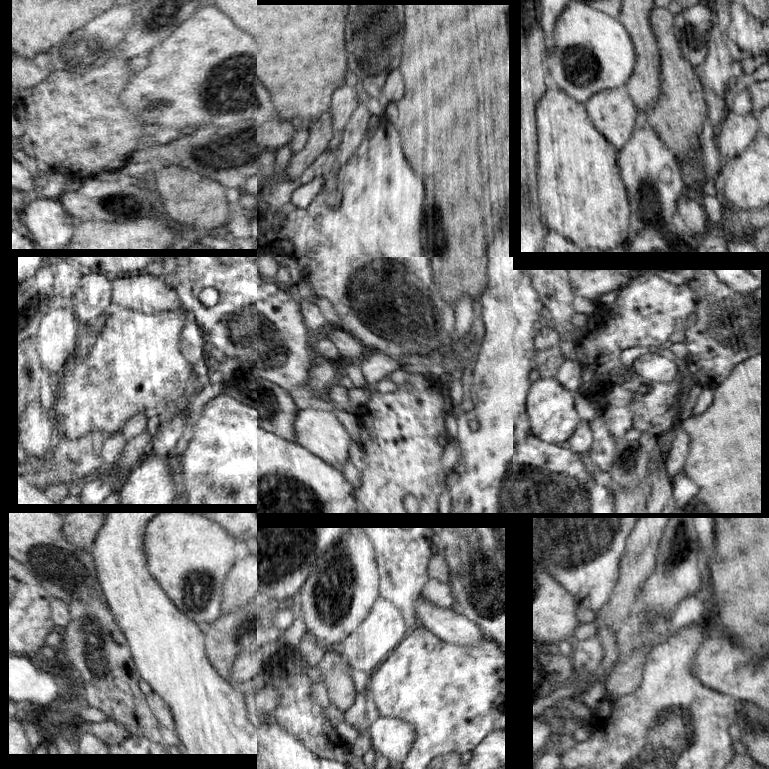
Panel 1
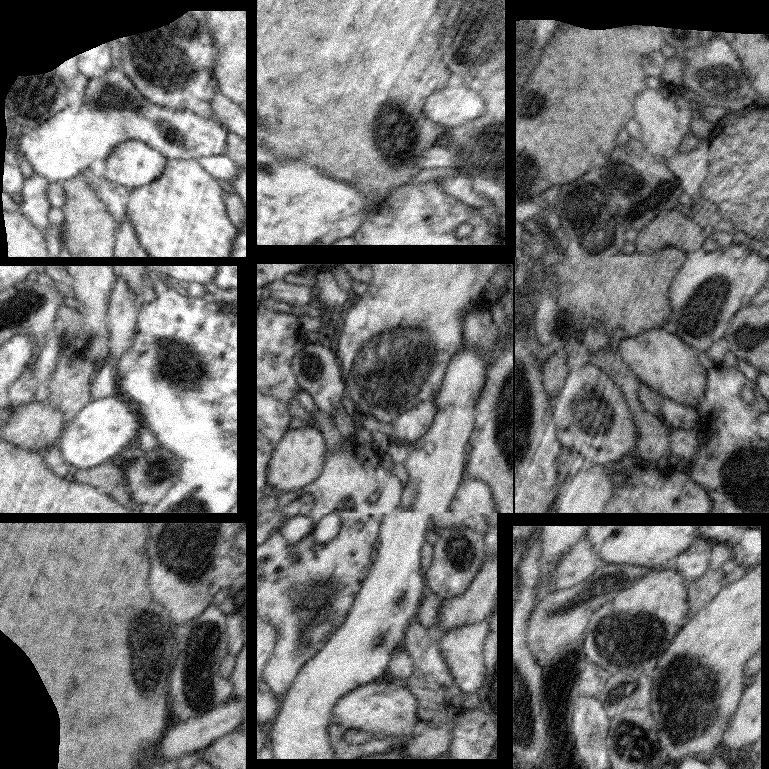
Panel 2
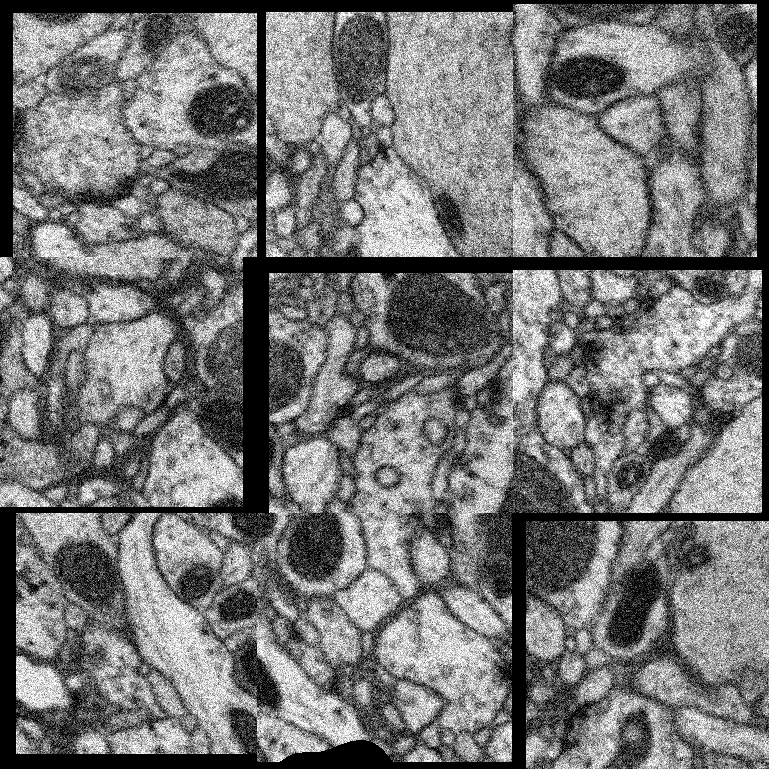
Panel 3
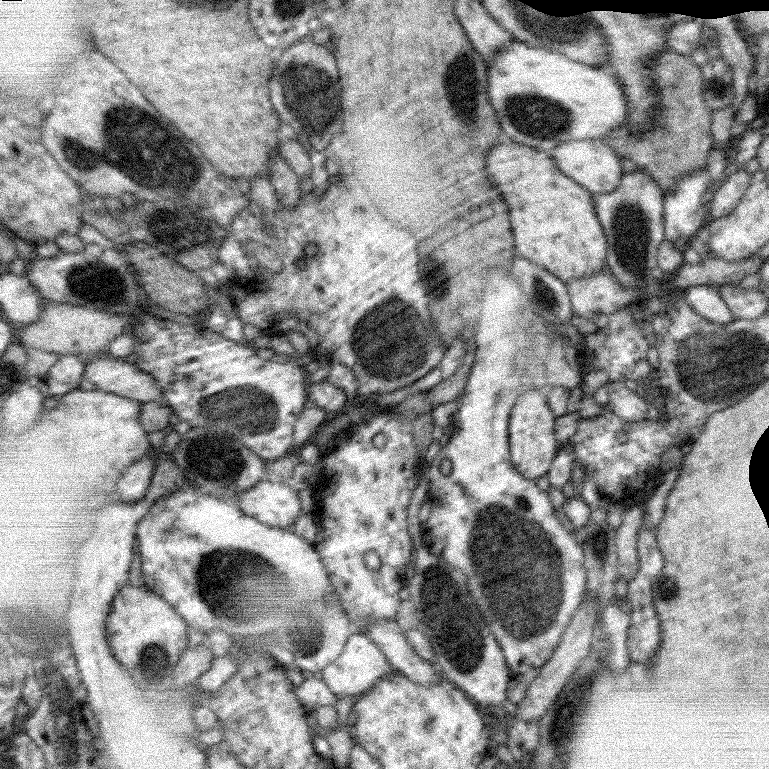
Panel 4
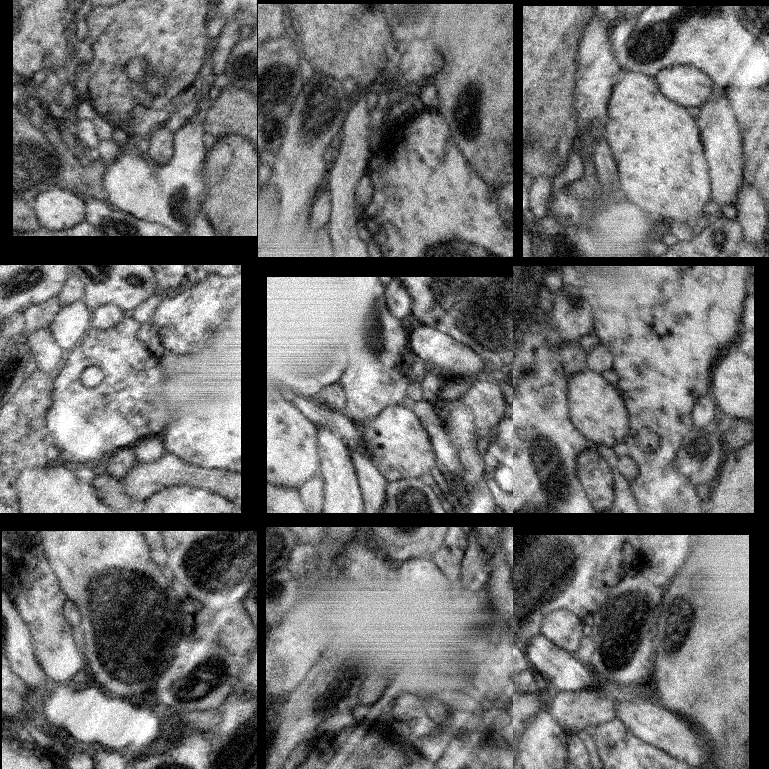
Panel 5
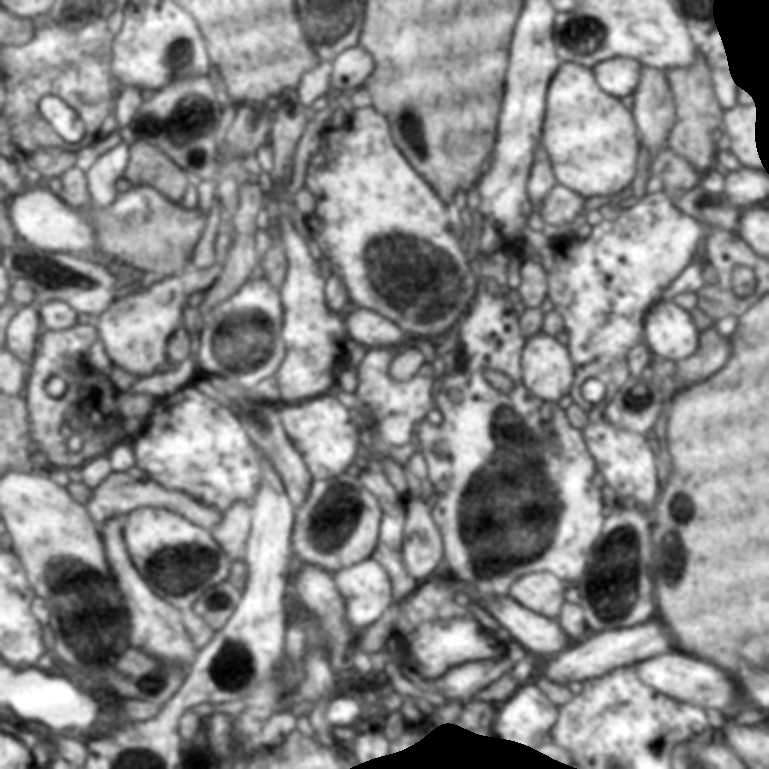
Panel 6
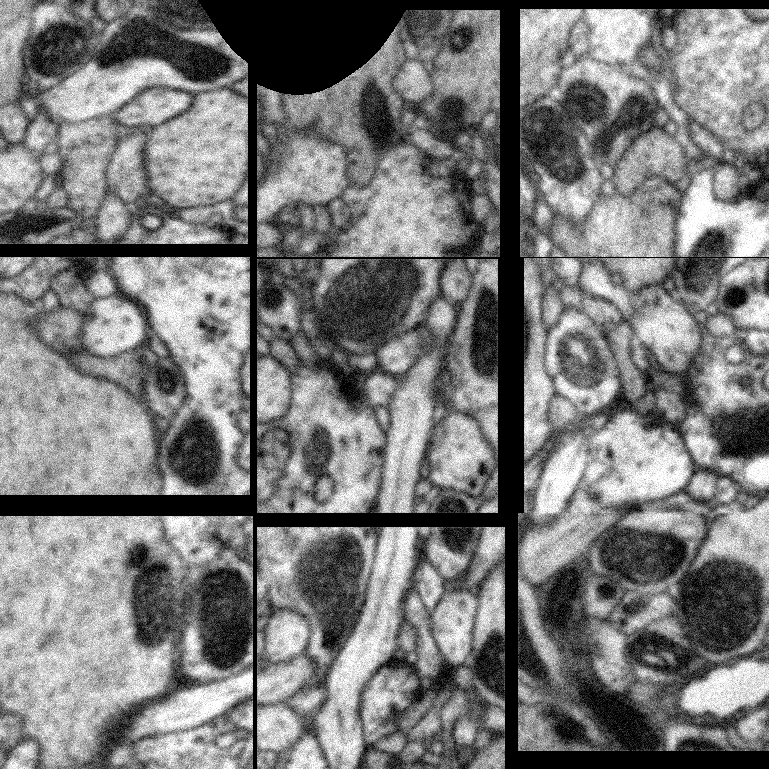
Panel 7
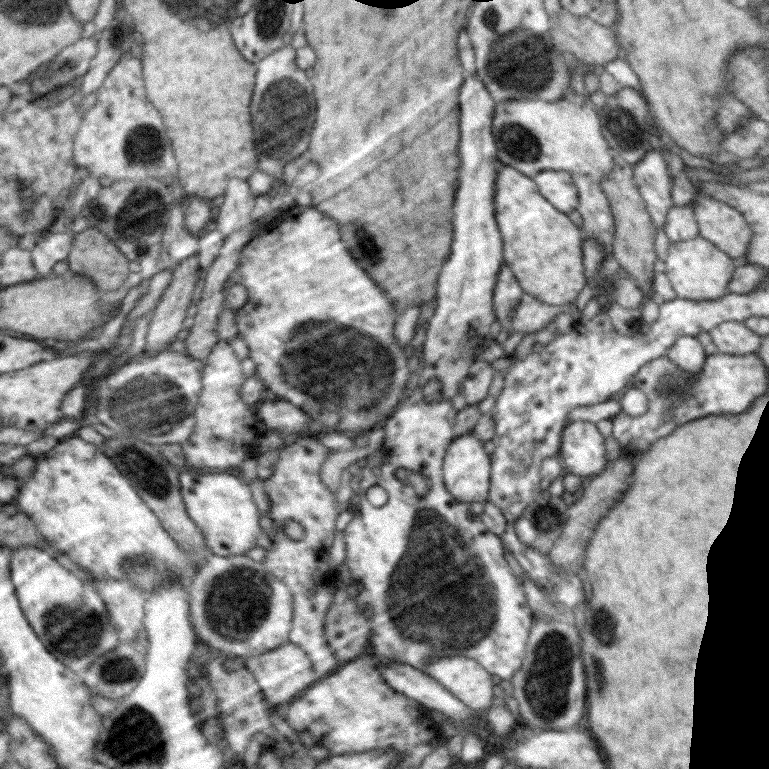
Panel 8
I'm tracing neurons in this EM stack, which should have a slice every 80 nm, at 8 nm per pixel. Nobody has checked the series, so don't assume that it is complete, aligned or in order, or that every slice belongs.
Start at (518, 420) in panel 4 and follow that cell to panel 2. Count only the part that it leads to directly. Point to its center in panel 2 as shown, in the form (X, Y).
(298, 460)

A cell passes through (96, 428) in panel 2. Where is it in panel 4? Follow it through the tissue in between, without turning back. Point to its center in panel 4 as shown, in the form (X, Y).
(626, 404)

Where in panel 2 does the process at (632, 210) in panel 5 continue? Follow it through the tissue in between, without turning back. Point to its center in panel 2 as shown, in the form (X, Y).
(294, 295)

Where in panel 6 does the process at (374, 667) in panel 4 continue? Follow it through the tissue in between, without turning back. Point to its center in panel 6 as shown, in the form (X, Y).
(367, 589)

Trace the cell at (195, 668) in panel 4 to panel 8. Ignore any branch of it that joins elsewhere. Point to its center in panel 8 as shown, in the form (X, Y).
(126, 605)

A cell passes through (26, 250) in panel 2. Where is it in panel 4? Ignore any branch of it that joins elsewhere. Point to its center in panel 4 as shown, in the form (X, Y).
(753, 225)

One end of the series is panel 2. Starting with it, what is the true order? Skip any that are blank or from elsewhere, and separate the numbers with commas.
2, 7, 5, 6, 8, 3, 1, 4

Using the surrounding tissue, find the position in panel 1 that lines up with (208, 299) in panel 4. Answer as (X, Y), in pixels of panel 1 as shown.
(224, 214)

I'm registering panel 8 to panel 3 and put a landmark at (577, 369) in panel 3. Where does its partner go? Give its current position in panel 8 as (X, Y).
(496, 410)

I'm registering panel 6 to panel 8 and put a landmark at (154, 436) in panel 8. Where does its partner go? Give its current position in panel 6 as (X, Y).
(256, 371)

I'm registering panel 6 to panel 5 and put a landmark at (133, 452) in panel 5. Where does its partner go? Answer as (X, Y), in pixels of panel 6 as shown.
(106, 466)

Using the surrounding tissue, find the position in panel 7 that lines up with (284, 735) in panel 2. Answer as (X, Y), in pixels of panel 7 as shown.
(330, 725)

